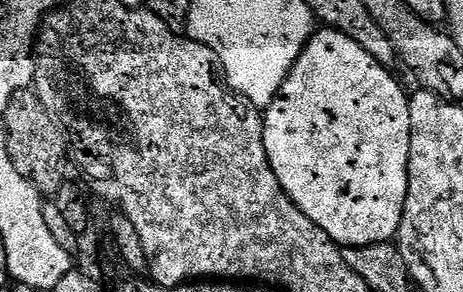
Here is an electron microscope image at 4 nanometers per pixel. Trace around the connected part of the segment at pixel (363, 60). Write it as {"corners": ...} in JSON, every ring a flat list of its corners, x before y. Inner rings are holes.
{"corners":[[320,27,308,41,298,62,291,68,286,82,279,89,271,107,266,109,263,122,263,141,271,159,273,170,279,179,279,185,291,195,292,202,314,222,318,228,325,230,332,240,340,246,346,246,350,240,363,240,366,244,386,244,396,239,399,227,405,224,407,197,411,186,409,169,411,167,411,137,415,124,411,120,412,97,407,96,399,80,390,72,388,65,375,56,367,48,363,48,351,36,339,32,335,28]]}

